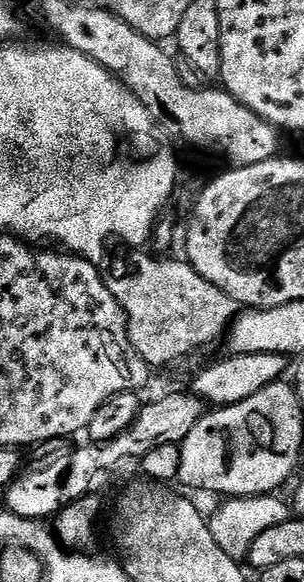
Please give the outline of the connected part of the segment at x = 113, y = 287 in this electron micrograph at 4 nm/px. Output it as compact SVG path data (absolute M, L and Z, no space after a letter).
M127 251L124 257L115 257L108 269L102 270L101 276L107 282L113 299L123 308L127 316L127 334L135 352L152 367L171 365L206 345L211 345L215 337L228 332L229 326L237 316L237 306L232 297L225 295L209 279L201 279L197 271L186 260L158 261L155 257L143 253L147 251Z

